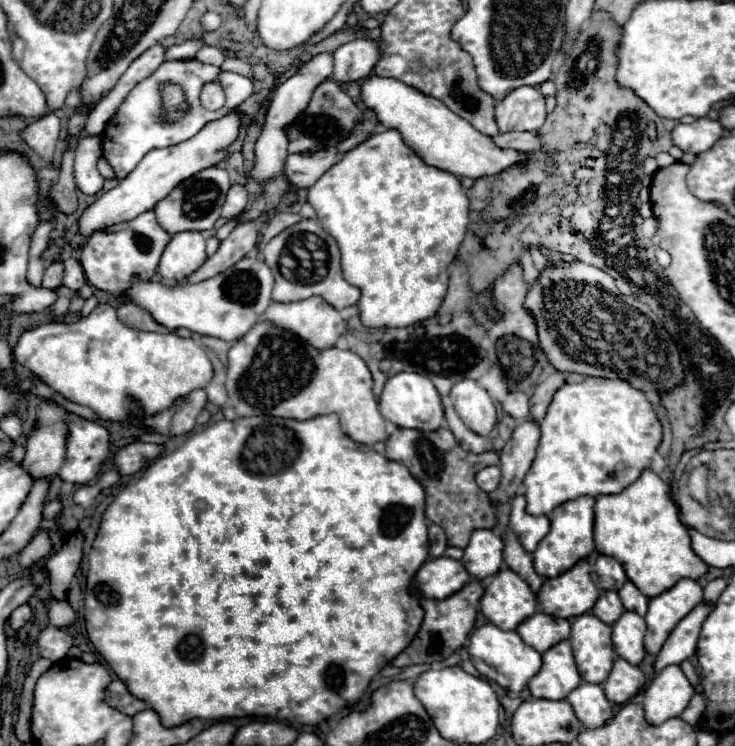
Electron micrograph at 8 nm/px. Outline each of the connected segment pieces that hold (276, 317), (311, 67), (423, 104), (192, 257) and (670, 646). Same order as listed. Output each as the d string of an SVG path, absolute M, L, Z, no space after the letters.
M308 297L296 303L272 303L264 313L264 317L270 319L272 323L278 323L278 327L286 327L288 331L294 331L296 335L300 335L320 351L336 347L336 341L348 331L348 321L342 317L342 313L332 305L328 305L322 297Z
M322 53L322 55L316 55L310 61L306 61L294 77L290 77L284 85L278 87L278 91L274 93L274 99L270 103L270 109L266 113L262 133L260 133L256 147L254 147L254 169L250 171L252 181L266 183L266 181L272 181L278 175L282 175L284 163L286 163L286 157L288 157L288 133L286 131L298 119L298 115L302 115L302 111L308 107L308 101L310 101L314 89L324 79L328 79L330 73L332 73L332 55Z
M372 77L362 83L362 101L366 107L376 111L376 117L382 127L400 131L402 139L408 147L412 147L424 163L448 171L456 177L490 177L498 175L502 171L508 171L514 165L526 165L528 155L516 149L502 149L498 147L490 137L476 131L466 119L454 115L442 101L422 95L420 91L414 91L414 87L406 87L404 83L398 83L398 79L384 79L384 77Z
M184 231L172 235L166 245L158 273L166 281L182 281L192 275L206 261L206 241L198 231Z
M702 601L698 607L694 607L694 611L690 611L690 615L686 615L686 619L678 623L678 627L674 627L662 651L656 655L656 663L654 663L656 671L662 671L668 665L680 665L684 659L690 659L696 653L700 627L704 619L712 613L712 609L714 603Z

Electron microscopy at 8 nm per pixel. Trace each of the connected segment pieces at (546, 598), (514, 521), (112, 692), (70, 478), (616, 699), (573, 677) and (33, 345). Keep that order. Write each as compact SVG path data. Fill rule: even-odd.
M580 560L570 571L546 579L538 591L538 603L546 615L578 617L592 611L600 590L592 579L592 565Z
M516 495L512 501L512 513L510 513L510 529L518 537L520 545L534 553L534 547L548 535L550 531L550 519L540 515L528 515L526 513L526 499L522 495Z
M112 681L108 687L106 687L106 697L104 697L104 701L112 707L112 709L116 709L116 711L120 711L120 713L124 713L124 715L136 715L138 711L144 711L148 705L146 703L142 703L140 699L134 699L128 691L126 691L126 685L122 683L122 681Z
M74 413L68 417L68 451L58 477L74 485L86 485L98 475L102 463L110 455L110 433L96 421L82 419Z
M616 659L610 671L610 677L602 687L608 701L622 705L622 703L628 703L644 687L644 683L646 683L646 677L640 671L640 667L630 665L624 659Z
M570 641L554 645L542 655L542 669L530 679L528 689L536 699L566 699L580 685L580 675L574 663Z
M100 303L88 317L82 317L70 325L52 321L24 331L12 353L18 363L30 369L64 399L90 407L104 421L116 421L124 425L170 409L176 399L186 397L194 389L204 389L214 377L214 369L206 351L194 339L184 339L176 333L162 335L130 329L118 321L114 307L108 303Z

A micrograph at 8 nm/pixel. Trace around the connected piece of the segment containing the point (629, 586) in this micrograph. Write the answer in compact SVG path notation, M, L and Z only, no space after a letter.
M626 581L624 587L622 587L622 591L618 591L618 595L620 595L622 605L624 605L626 611L634 611L634 613L638 613L640 617L646 615L646 611L648 611L648 597L644 597L644 595L636 589L636 585L634 585L632 581Z

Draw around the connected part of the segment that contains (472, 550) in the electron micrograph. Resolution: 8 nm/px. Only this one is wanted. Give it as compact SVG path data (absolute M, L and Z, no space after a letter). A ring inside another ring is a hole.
M478 529L472 533L470 543L464 549L462 563L472 577L484 579L500 571L502 555L504 555L502 539L490 529Z

